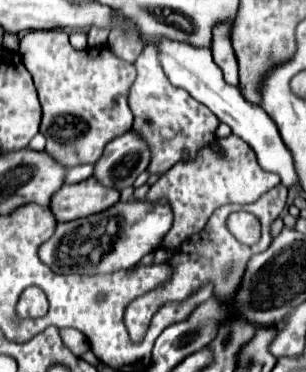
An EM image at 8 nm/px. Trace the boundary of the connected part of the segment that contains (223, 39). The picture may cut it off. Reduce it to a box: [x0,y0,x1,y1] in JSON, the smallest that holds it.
[213,22,239,86]

